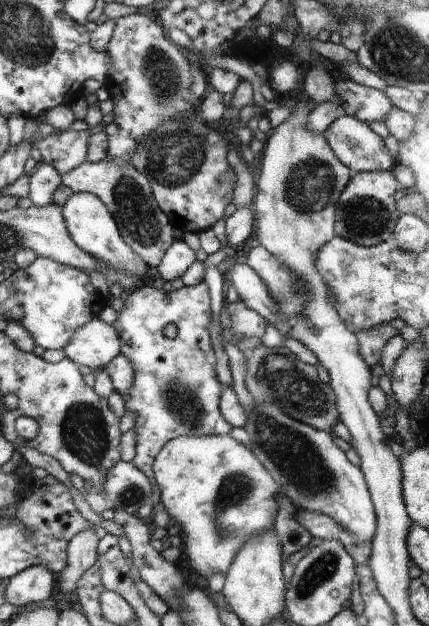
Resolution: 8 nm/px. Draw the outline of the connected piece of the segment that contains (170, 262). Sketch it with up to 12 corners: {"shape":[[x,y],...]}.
{"shape":[[179,240],[159,270],[168,284],[180,285],[196,252]]}

